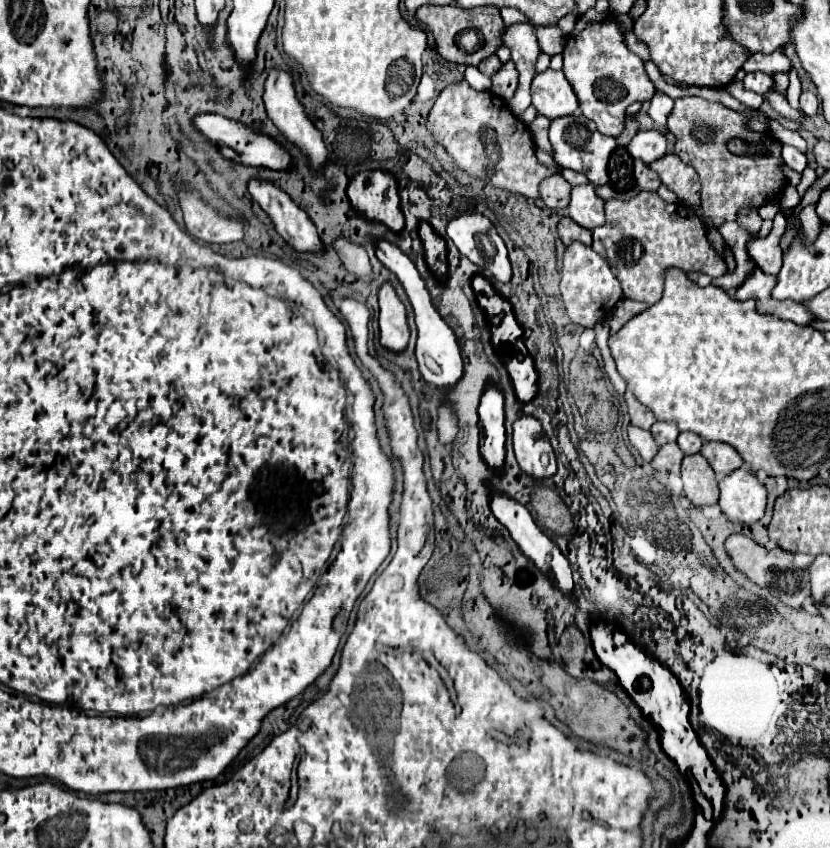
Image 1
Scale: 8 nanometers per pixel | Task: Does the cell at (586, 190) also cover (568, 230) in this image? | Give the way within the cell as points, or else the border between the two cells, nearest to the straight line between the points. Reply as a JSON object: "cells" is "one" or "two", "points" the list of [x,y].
{"cells":"two","points":[[566,214],[568,215],[568,217],[571,217],[575,222],[577,222],[579,226],[583,226],[583,228],[588,228],[592,231]]}

